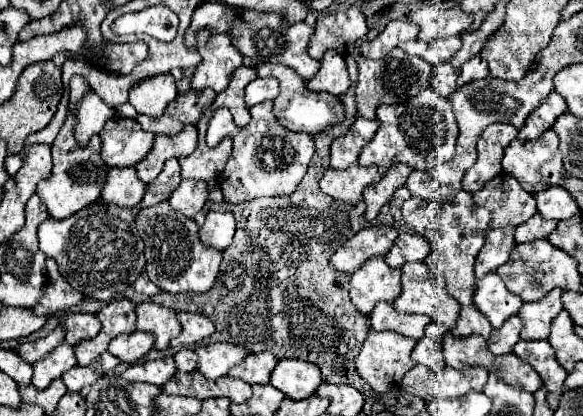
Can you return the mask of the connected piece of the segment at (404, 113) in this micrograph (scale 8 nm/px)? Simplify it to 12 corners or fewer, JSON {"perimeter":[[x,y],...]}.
{"perimeter":[[434,89],[380,105],[358,163],[388,169],[454,157],[458,125]]}

